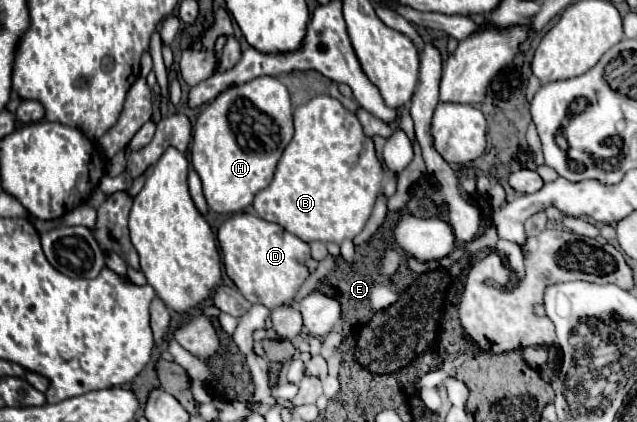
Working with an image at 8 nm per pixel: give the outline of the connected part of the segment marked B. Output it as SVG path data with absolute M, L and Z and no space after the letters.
M314 96L294 110L294 138L282 152L272 184L256 194L252 206L260 218L284 226L288 232L296 234L304 242L320 240L340 244L342 240L354 238L364 228L380 194L382 178L382 162L376 154L372 138L362 132L358 118L336 98Z

